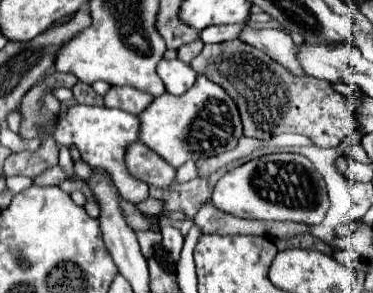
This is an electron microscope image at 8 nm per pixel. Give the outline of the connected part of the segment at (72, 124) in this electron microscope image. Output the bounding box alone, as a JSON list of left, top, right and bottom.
[56,105,148,203]

